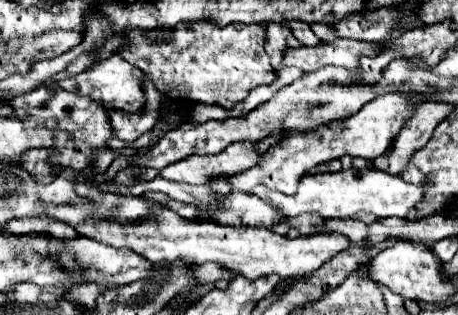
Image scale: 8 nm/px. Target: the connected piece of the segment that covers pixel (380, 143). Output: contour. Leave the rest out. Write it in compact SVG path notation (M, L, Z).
M400 91L386 93L386 95L380 95L374 101L366 103L356 115L346 119L344 125L338 123L338 125L330 125L330 127L320 127L312 135L282 137L280 143L272 145L266 151L266 155L262 157L262 161L258 165L230 176L229 184L233 191L240 190L248 193L256 185L262 184L270 189L278 189L286 195L292 195L292 193L296 193L300 177L304 177L308 173L308 169L312 169L324 161L338 159L344 153L356 153L356 157L364 157L364 159L374 159L374 157L382 155L390 147L390 143L396 139L400 127L404 127L404 123L408 123L408 119L416 113L416 107L422 101L428 101L428 97L422 93L400 93Z

